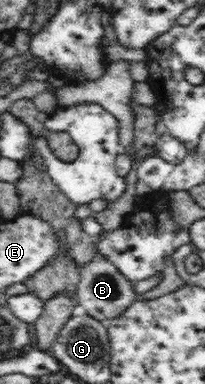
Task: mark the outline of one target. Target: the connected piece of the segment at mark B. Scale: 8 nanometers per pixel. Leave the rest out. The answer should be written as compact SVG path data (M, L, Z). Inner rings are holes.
M95 252L94 258L80 268L80 279L76 287L75 297L83 305L89 316L99 320L110 320L121 315L133 302L142 299L135 291L135 284L127 280L101 252Z

